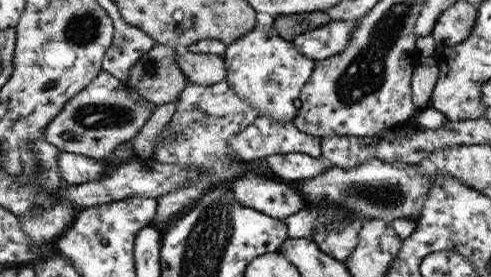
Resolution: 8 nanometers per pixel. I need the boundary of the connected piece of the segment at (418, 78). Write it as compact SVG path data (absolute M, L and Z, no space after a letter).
M434 56L424 59L424 65L417 65L413 75L413 90L414 90L414 104L415 108L419 111L425 109L431 101L432 91L434 90L435 83L439 79L440 71L440 58L438 61L434 61Z

